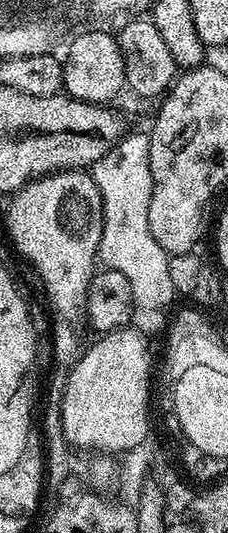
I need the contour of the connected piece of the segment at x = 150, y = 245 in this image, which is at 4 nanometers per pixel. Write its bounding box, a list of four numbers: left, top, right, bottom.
[89,133,175,310]

